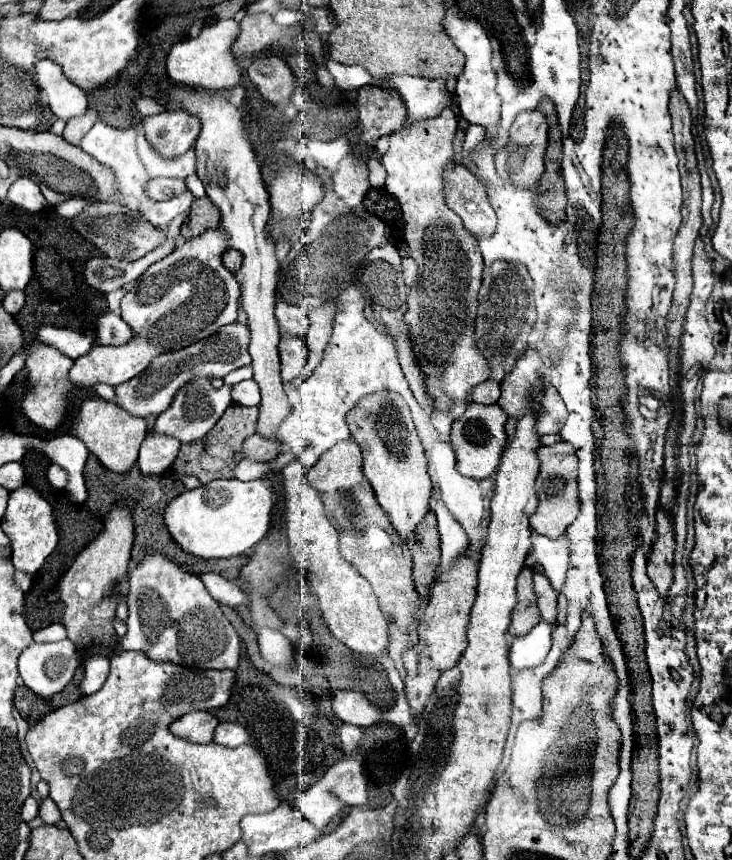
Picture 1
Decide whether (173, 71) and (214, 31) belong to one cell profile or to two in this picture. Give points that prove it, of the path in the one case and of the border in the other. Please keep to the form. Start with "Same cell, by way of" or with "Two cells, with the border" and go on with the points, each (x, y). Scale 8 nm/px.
Same cell, by way of (185, 73)

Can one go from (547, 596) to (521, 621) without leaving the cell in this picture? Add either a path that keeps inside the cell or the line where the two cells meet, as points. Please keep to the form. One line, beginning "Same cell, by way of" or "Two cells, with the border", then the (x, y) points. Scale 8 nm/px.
Two cells, with the border (535, 572), (533, 574), (533, 588), (537, 595), (537, 606), (539, 607), (541, 617)

